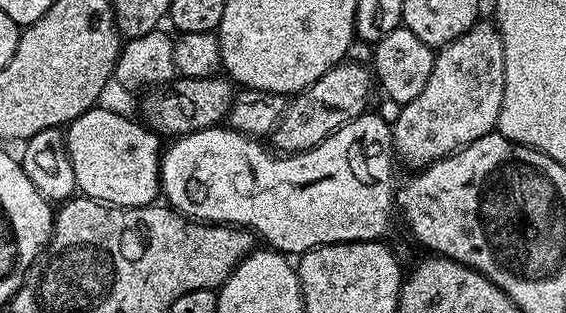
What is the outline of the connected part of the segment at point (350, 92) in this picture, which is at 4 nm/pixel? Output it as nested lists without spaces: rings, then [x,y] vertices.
[[[344,62],[333,66],[317,82],[313,82],[305,91],[298,93],[288,103],[283,120],[275,127],[273,141],[280,153],[304,152],[317,146],[329,134],[358,116],[364,115],[367,99],[373,88],[373,72],[363,64]]]

